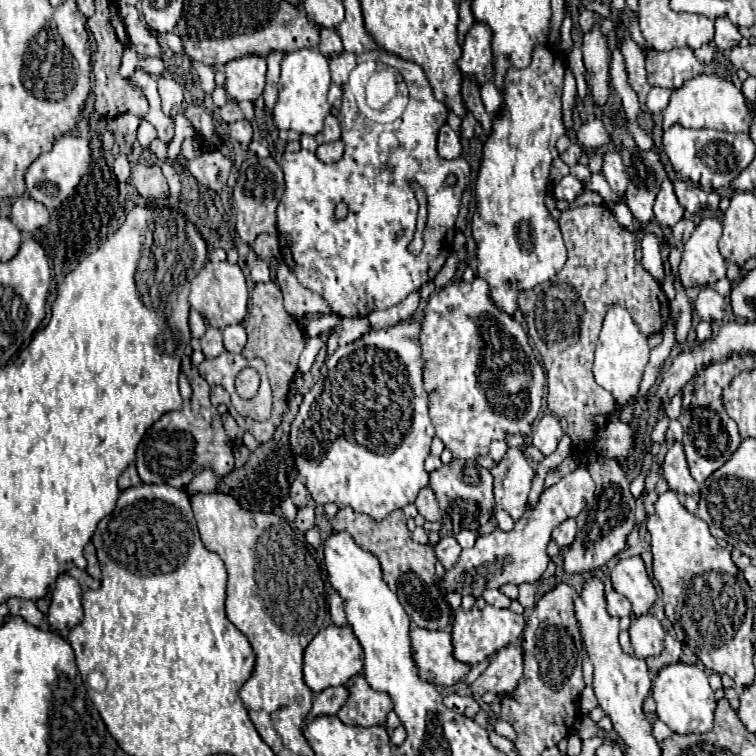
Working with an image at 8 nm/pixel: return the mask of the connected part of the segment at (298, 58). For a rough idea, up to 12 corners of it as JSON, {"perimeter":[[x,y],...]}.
{"perimeter":[[284,54],[274,124],[316,136],[330,114],[328,60]]}

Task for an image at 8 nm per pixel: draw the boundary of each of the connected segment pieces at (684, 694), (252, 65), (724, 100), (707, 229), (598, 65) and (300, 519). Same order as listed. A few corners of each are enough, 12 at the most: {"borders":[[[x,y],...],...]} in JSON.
{"borders":[[[696,664],[664,666],[652,684],[672,732],[712,728],[716,700]],[[232,60],[224,68],[226,92],[256,102],[266,84],[266,60]],[[724,78],[686,80],[658,128],[746,132],[752,114]],[[704,218],[682,248],[682,286],[726,276],[722,222]],[[600,22],[584,34],[582,54],[590,98],[610,96],[610,50]],[[314,504],[298,508],[296,528],[304,534],[314,524]]]}

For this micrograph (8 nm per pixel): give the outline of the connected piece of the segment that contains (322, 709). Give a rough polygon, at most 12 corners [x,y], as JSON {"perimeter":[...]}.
{"perimeter":[[344,686],[322,690],[308,720],[334,716],[346,700]]}

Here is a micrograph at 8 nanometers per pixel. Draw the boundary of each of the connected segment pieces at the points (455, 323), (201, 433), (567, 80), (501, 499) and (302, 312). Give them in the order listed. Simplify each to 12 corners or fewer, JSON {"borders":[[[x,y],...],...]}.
{"borders":[[[488,284],[432,294],[420,344],[436,436],[476,460],[526,436],[546,376]],[[190,356],[190,406],[152,424],[136,452],[146,484],[184,488],[234,468],[230,438]],[[566,68],[561,96],[562,120],[573,129],[576,80]],[[508,448],[490,472],[494,510],[520,520],[534,470],[520,448]],[[278,264],[276,284],[284,308],[301,319],[332,314],[320,294],[304,288],[286,264]]]}

